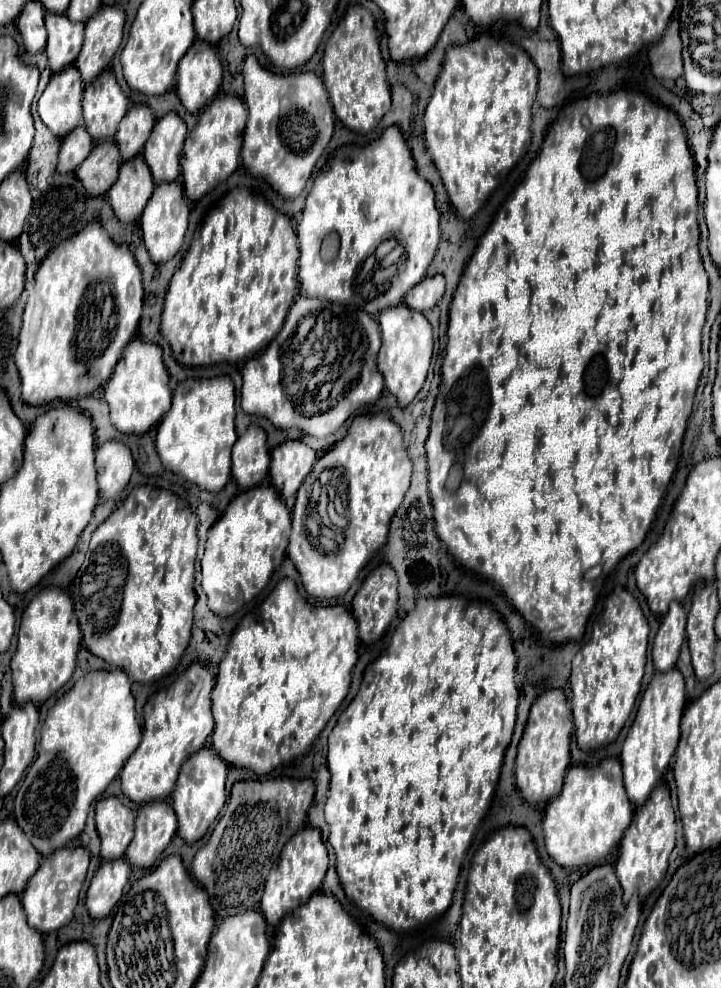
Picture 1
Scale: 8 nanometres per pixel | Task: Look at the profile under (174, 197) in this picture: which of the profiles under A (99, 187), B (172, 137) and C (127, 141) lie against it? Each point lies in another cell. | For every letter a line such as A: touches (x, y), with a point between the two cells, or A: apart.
A: apart
B: touches (167, 182)
C: apart

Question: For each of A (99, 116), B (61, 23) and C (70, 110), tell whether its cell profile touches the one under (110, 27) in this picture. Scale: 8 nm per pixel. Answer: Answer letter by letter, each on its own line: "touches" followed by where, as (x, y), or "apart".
A: touches (97, 76)
B: touches (82, 43)
C: touches (80, 74)

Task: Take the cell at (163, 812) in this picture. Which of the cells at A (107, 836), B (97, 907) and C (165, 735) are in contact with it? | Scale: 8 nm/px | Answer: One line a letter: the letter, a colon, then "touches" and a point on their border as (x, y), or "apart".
A: touches (134, 834)
B: touches (128, 864)
C: touches (153, 801)

